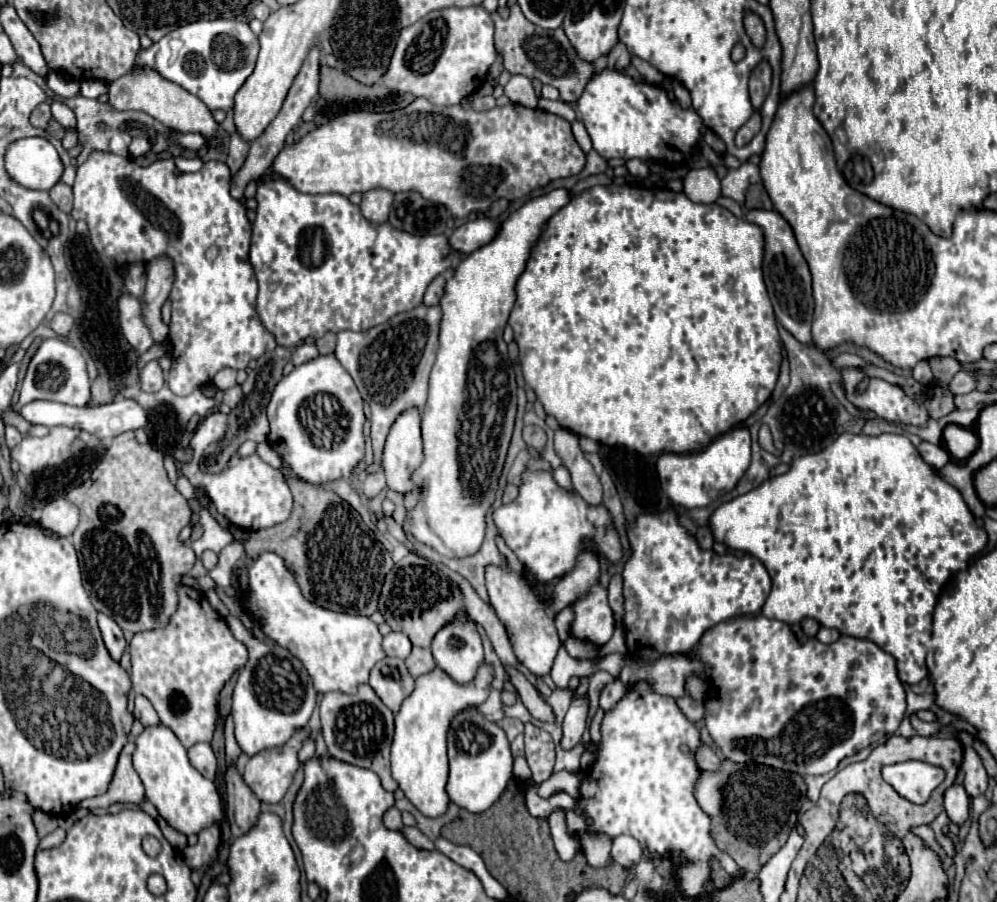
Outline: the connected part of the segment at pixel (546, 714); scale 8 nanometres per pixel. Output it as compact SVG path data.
M507 668L507 674L509 674L509 680L511 680L511 684L515 686L517 694L521 696L523 704L525 704L527 710L531 712L531 716L537 718L537 720L543 720L543 722L553 722L551 706L547 706L547 704L541 700L541 696L539 696L539 692L535 690L535 686L533 686L519 670L515 670L515 668Z

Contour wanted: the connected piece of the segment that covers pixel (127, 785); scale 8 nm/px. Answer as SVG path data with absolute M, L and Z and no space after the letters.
M131 736L119 754L119 762L117 762L113 780L109 784L109 790L105 794L99 794L99 796L93 796L93 798L79 802L81 808L109 808L115 802L139 804L141 800L145 800L143 784L131 766L133 750L135 750L135 738Z

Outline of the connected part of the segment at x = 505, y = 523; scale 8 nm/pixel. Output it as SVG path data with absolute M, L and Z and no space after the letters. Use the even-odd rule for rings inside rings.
M527 470L523 474L519 496L511 504L501 506L493 518L507 546L541 582L549 582L551 578L567 574L573 568L583 538L589 540L587 544L593 552L603 552L607 560L621 558L619 534L609 526L607 510L603 506L589 506L577 492L569 494L561 490L549 472Z

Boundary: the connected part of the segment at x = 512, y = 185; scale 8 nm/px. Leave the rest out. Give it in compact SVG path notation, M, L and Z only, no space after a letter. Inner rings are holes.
M417 98L409 106L395 112L357 110L341 114L309 132L305 138L301 138L301 142L285 146L275 158L273 168L297 190L307 194L333 192L351 196L353 192L363 194L375 188L385 188L393 194L413 190L425 200L445 206L453 216L463 218L471 212L485 212L491 202L499 198L517 200L535 188L549 184L551 180L579 174L583 170L581 156L585 164L585 154L571 134L571 124L555 114L519 104L507 104L489 112L467 112L463 106L435 106L425 98ZM439 130L451 130L453 136L443 140Z

